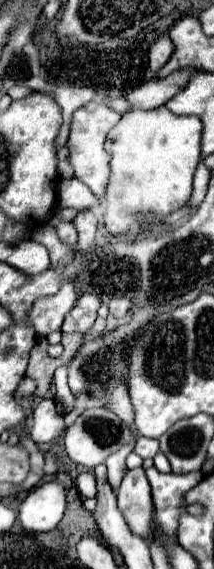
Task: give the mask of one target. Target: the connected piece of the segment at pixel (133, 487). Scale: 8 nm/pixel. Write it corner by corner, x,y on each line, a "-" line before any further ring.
142,467
130,469
124,475
116,495
118,495
118,507
130,529
148,541
152,537
150,531
154,531
152,525
154,505
150,499
150,485
144,475
144,469

